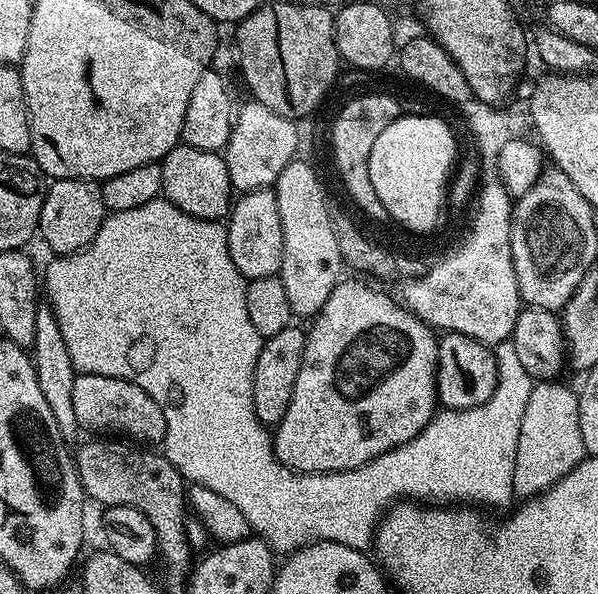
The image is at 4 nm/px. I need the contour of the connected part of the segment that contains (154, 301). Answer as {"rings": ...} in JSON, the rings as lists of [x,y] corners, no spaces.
{"rings":[[[159,195],[156,199],[152,199],[148,203],[143,203],[140,207],[132,207],[132,211],[116,211],[115,213],[107,212],[106,218],[102,221],[100,231],[96,231],[96,239],[92,239],[92,243],[88,243],[86,248],[79,249],[76,253],[64,253],[53,258],[54,262],[46,269],[46,277],[44,273],[44,297],[48,300],[48,308],[56,315],[56,319],[60,325],[60,335],[64,335],[64,343],[68,345],[68,355],[72,355],[72,363],[78,373],[91,373],[92,375],[108,375],[116,379],[124,379],[128,383],[136,383],[136,387],[140,387],[140,391],[147,393],[152,399],[156,399],[156,403],[164,411],[164,423],[166,424],[166,435],[162,438],[160,445],[164,450],[164,455],[176,467],[176,471],[180,471],[180,475],[187,482],[206,487],[209,491],[216,491],[217,495],[222,495],[228,499],[244,515],[249,525],[249,532],[257,535],[274,550],[278,555],[289,555],[295,549],[300,549],[304,545],[311,544],[316,541],[335,541],[336,543],[344,543],[344,547],[352,547],[363,551],[371,548],[375,532],[378,527],[378,522],[382,520],[387,509],[399,504],[403,499],[409,499],[414,503],[469,503],[474,507],[483,507],[487,505],[490,509],[502,509],[510,500],[515,500],[514,484],[512,483],[512,471],[516,471],[516,443],[520,443],[520,419],[524,419],[524,403],[528,403],[528,395],[532,395],[536,381],[535,378],[528,375],[528,371],[524,371],[524,366],[521,365],[520,359],[516,359],[516,351],[513,347],[498,347],[494,349],[494,358],[498,364],[498,382],[496,383],[496,391],[492,391],[492,399],[488,399],[484,403],[480,403],[480,407],[472,407],[471,409],[442,409],[435,412],[434,418],[428,423],[428,427],[424,427],[424,431],[420,431],[420,435],[416,435],[416,439],[412,439],[408,443],[404,443],[400,447],[396,447],[392,451],[388,451],[384,455],[380,455],[376,459],[369,461],[367,465],[361,465],[358,469],[345,469],[339,473],[299,473],[290,469],[287,465],[281,465],[278,462],[278,456],[274,453],[274,443],[272,433],[267,426],[260,423],[260,419],[256,419],[256,407],[252,403],[252,375],[256,367],[256,359],[262,350],[262,342],[264,338],[260,335],[260,331],[256,331],[256,327],[252,327],[252,318],[248,315],[248,295],[246,287],[248,284],[247,278],[243,277],[240,271],[236,271],[236,263],[232,263],[232,255],[228,255],[228,235],[225,228],[219,222],[205,221],[204,219],[196,219],[192,215],[188,215],[184,211],[180,211],[180,207],[176,207],[171,201],[167,201],[165,197]]]}

